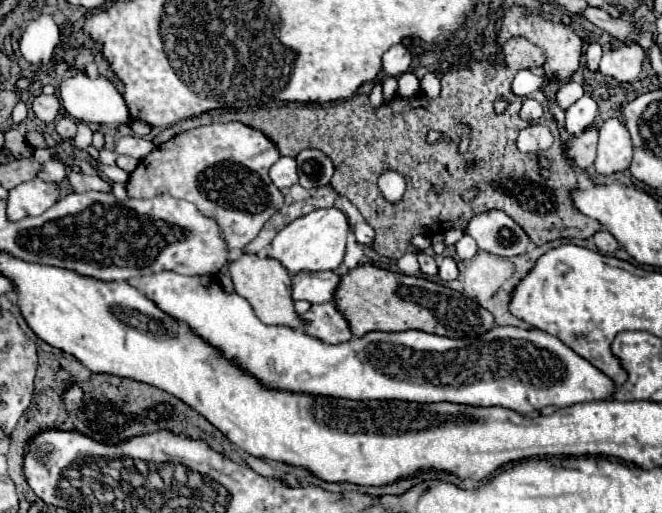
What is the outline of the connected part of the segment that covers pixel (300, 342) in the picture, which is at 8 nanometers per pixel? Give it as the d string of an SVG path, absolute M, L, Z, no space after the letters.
M158 272L154 276L128 280L134 288L146 294L160 310L186 322L198 336L222 350L230 360L236 360L244 370L262 380L268 388L308 392L320 396L348 400L408 400L408 402L454 402L468 406L502 406L518 414L530 414L544 406L566 408L576 402L612 400L618 386L588 360L572 352L556 336L542 330L526 330L518 326L494 326L478 340L454 340L422 330L404 332L368 332L362 338L352 338L342 344L328 344L306 334L302 328L268 326L258 320L246 298L226 294L214 276L182 276L176 272Z

